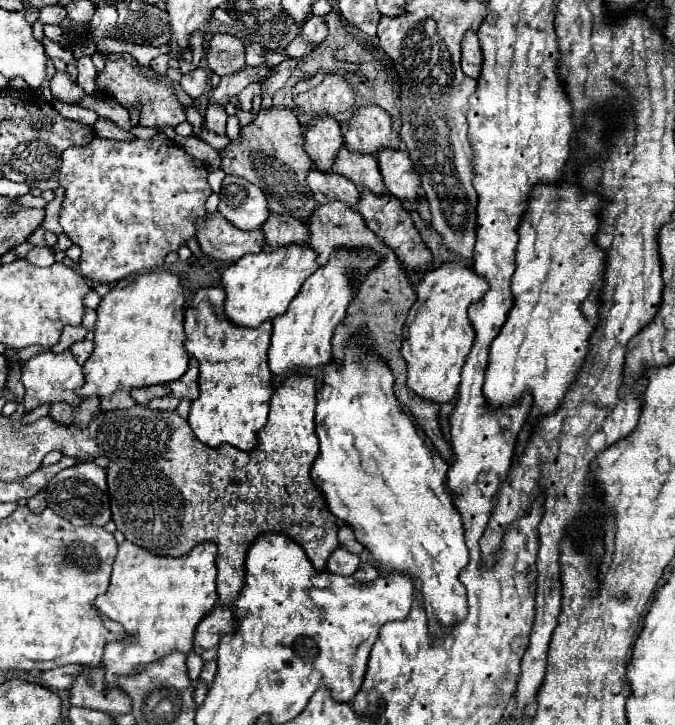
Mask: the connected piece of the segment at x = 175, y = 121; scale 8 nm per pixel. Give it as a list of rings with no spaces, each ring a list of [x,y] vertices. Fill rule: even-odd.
[[[116,61],[116,63],[106,63],[106,71],[104,73],[98,73],[96,85],[98,85],[100,91],[110,93],[126,109],[130,109],[136,101],[140,101],[142,103],[140,125],[144,125],[144,127],[162,127],[162,125],[176,127],[182,121],[186,121],[186,115],[182,111],[182,105],[174,97],[172,85],[170,85],[168,77],[164,77],[164,75],[156,75],[156,79],[148,79],[148,77],[138,75],[128,63]]]

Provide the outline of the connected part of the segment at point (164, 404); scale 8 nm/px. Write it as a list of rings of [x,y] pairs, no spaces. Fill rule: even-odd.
[[[160,397],[160,399],[152,399],[148,405],[154,407],[154,409],[168,409],[168,411],[172,411],[172,409],[178,407],[178,403],[180,403],[180,399],[176,399],[176,397]]]

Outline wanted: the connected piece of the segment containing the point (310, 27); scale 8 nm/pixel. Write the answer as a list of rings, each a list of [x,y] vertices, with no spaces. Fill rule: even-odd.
[[[310,17],[300,31],[300,37],[310,45],[310,47],[318,47],[328,35],[328,27],[324,23],[324,17]]]

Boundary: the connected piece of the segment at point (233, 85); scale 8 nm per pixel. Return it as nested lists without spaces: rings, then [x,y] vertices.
[[[246,65],[244,69],[240,69],[238,73],[232,73],[232,75],[226,75],[220,79],[220,85],[216,89],[212,89],[210,97],[224,103],[226,99],[232,99],[236,97],[244,87],[248,87],[250,83],[258,83],[266,77],[268,73],[268,67],[266,65],[258,65],[258,67],[250,67]]]

